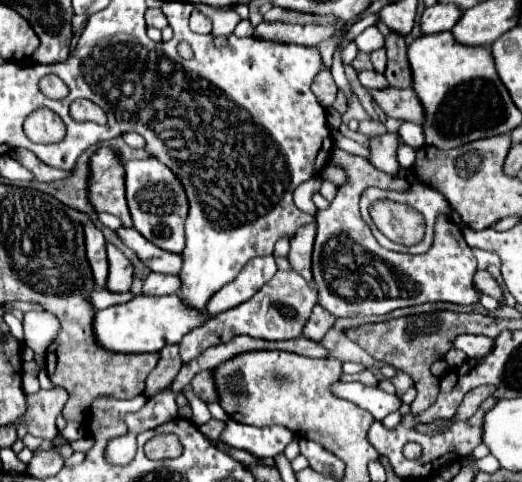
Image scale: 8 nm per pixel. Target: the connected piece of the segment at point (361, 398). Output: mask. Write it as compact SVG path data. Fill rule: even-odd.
M336 383L332 391L338 397L344 397L348 401L354 401L356 405L368 410L375 420L383 420L387 415L400 407L400 399L396 395L386 393L384 389L370 387L364 383Z

